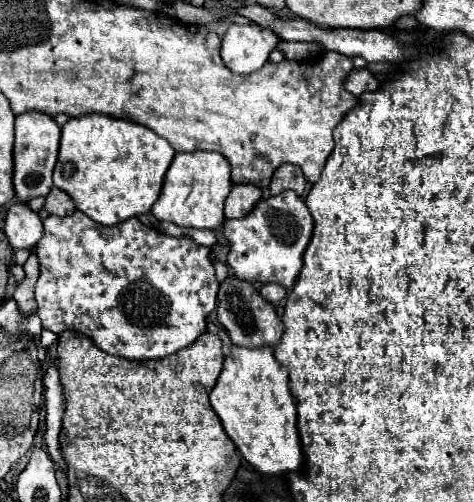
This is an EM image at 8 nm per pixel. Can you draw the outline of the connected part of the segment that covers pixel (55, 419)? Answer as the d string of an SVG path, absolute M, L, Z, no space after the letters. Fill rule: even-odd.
M48 364L44 386L46 386L46 432L44 432L44 440L48 444L48 452L50 452L52 460L56 462L56 466L60 470L66 470L68 466L62 458L62 450L60 450L60 442L58 442L58 434L62 428L60 424L62 424L62 412L64 412L64 396L62 396L62 386L60 386L56 364Z

